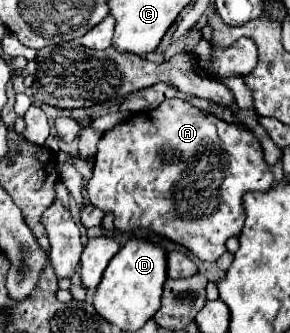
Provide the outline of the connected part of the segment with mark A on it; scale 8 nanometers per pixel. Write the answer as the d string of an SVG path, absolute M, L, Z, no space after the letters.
M170 98L154 110L132 114L126 122L102 134L88 194L90 202L104 214L114 214L114 226L118 230L126 234L150 230L160 238L188 248L200 260L216 262L226 252L226 240L238 236L244 226L242 196L246 192L266 192L272 184L272 170L264 162L262 146L250 130L202 112L182 98Z

